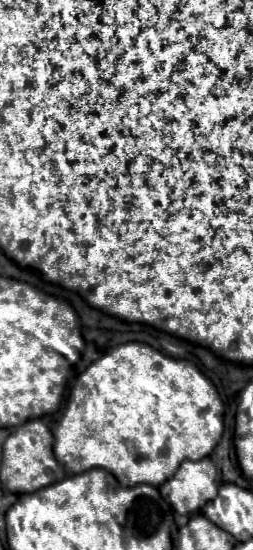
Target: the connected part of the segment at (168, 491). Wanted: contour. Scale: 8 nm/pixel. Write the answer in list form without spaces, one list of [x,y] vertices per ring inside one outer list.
[[[202,458],[202,460],[196,460],[196,462],[192,462],[192,460],[182,460],[178,472],[160,486],[160,494],[164,496],[164,500],[168,500],[168,502],[172,504],[172,508],[174,508],[178,514],[194,514],[194,512],[198,512],[208,500],[214,500],[214,498],[216,498],[218,486],[220,486],[218,468],[214,466],[214,462],[212,462],[210,458]]]

